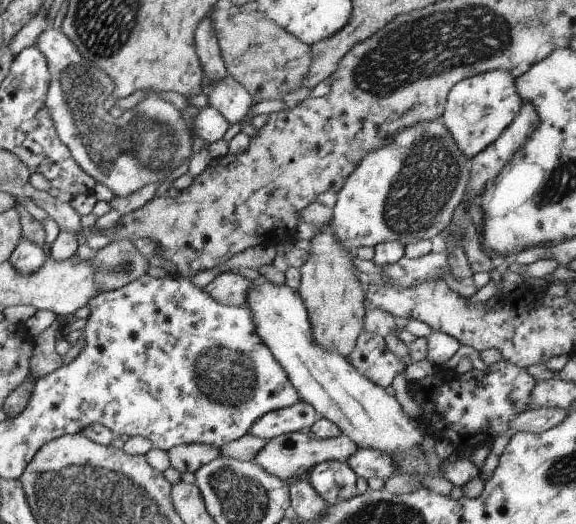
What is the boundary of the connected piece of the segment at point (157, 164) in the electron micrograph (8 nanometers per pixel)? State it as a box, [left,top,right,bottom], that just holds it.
[35,25,194,198]

